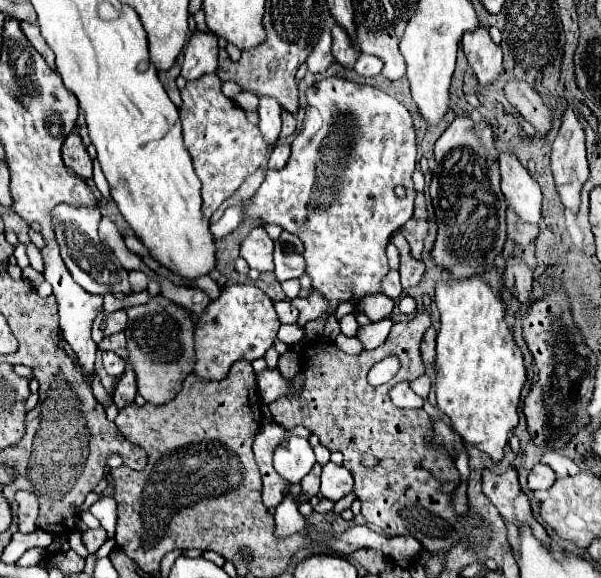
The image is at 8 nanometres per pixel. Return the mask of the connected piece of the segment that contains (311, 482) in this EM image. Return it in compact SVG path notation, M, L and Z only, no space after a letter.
M316 463L316 465L312 467L312 471L306 475L306 479L300 481L308 497L314 497L314 495L320 491L320 469L322 469L322 467Z

